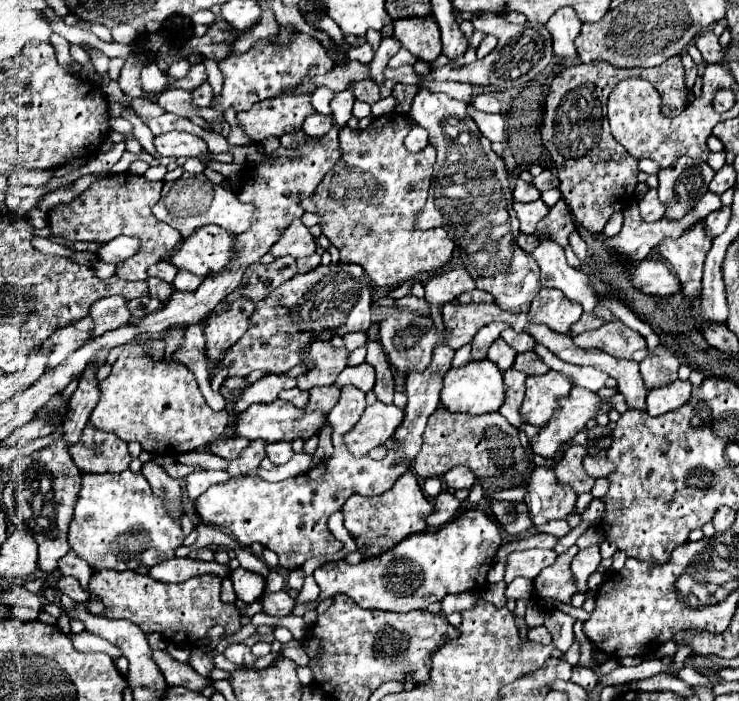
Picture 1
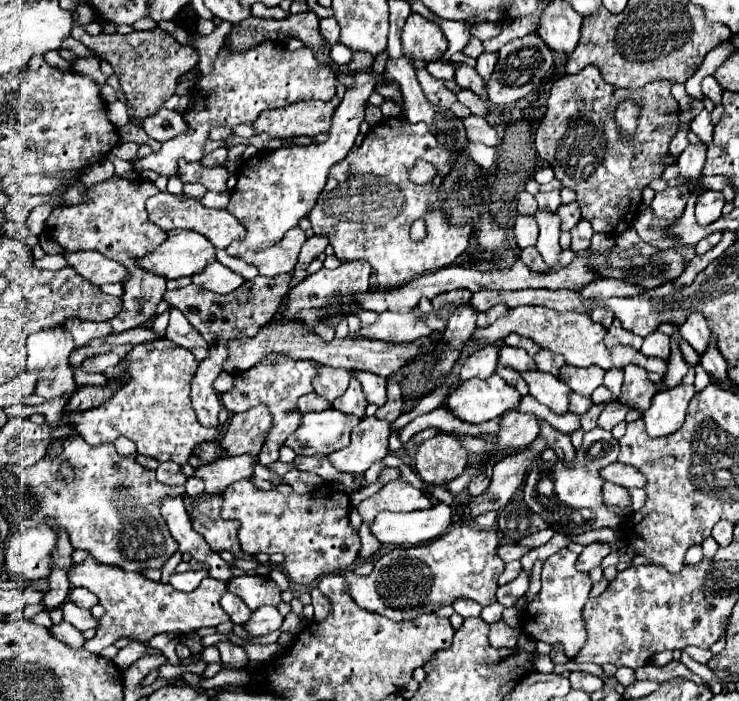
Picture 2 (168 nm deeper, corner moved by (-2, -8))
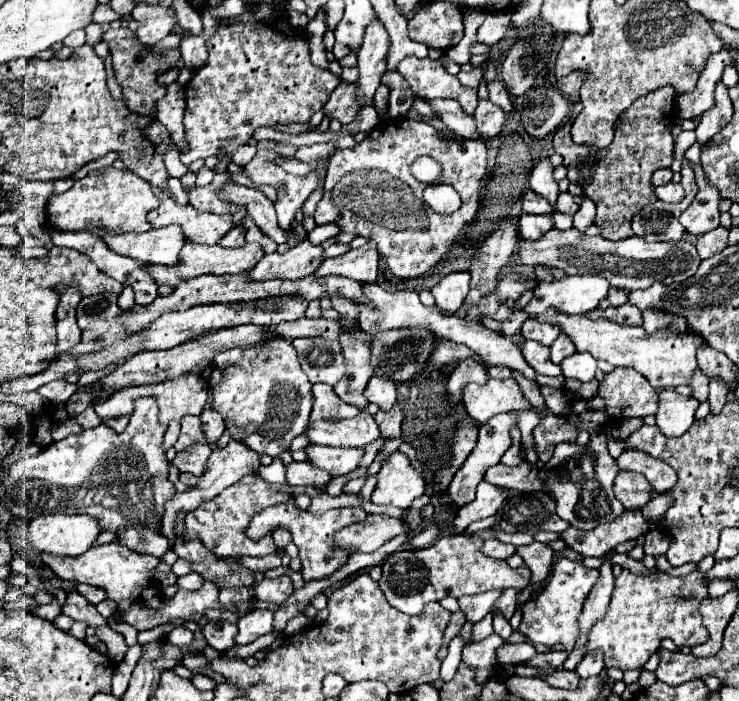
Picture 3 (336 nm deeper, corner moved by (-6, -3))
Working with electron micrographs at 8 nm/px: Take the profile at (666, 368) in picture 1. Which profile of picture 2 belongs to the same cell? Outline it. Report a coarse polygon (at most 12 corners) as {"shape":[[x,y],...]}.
{"shape":[[659,331],[649,333],[641,353],[669,359],[671,337]]}

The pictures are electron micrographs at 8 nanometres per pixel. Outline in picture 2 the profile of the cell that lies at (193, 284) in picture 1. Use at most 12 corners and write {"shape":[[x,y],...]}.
{"shape":[[219,261],[193,275],[197,287],[227,295],[243,277]]}

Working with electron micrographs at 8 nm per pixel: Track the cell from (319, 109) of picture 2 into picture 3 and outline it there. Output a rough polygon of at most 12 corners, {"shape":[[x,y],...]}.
{"shape":[[339,82],[323,112],[341,124],[353,122],[359,106],[355,84]]}

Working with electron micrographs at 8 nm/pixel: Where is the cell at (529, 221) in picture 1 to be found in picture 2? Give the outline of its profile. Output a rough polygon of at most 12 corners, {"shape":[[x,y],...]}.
{"shape":[[519,215],[515,241],[519,249],[537,243],[539,227],[533,217]]}

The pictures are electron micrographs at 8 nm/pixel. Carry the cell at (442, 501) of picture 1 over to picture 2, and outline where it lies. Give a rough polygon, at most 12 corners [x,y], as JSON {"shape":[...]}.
{"shape":[[451,509],[381,511],[371,533],[381,543],[419,545],[441,537]]}

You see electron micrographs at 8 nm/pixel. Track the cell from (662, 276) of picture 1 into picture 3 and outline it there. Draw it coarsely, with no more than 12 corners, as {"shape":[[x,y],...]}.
{"shape":[[601,276],[539,282],[523,310],[587,314],[607,298]]}

